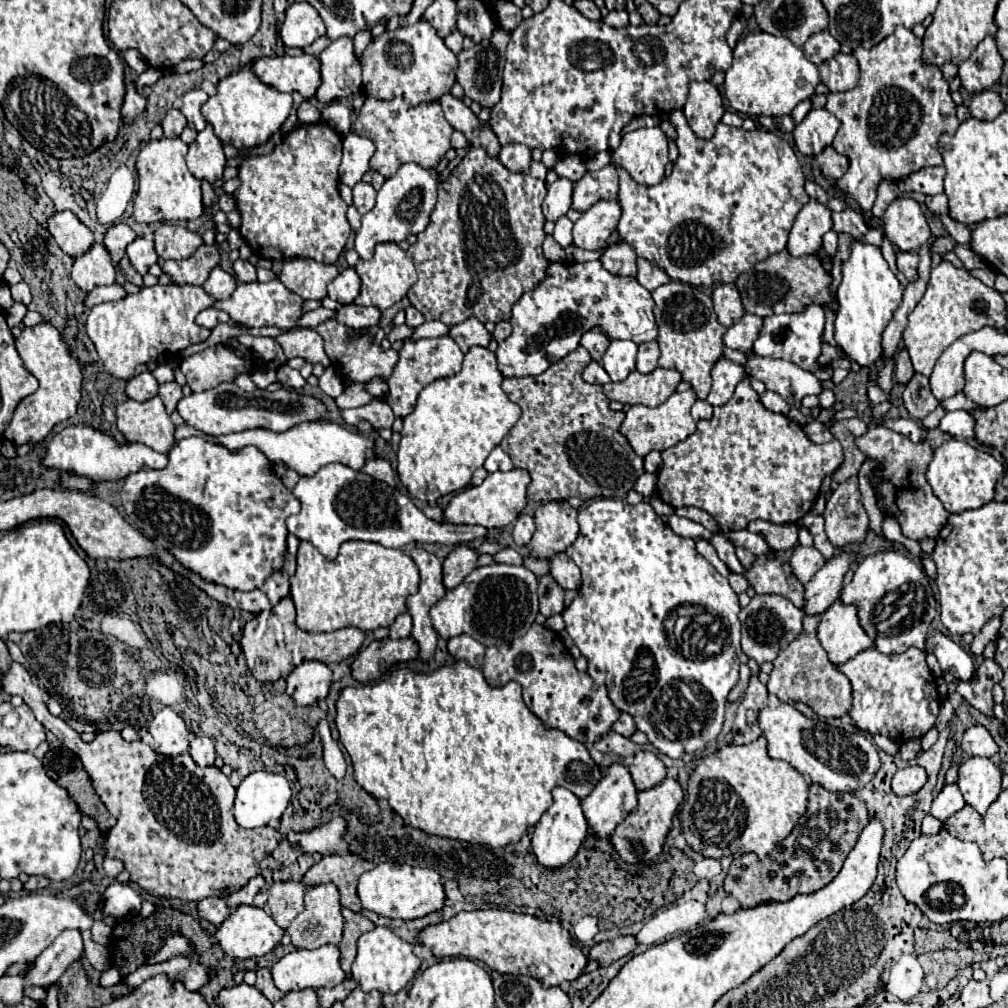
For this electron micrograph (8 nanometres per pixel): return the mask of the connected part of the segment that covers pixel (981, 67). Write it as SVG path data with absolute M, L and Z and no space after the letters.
M987 36L977 44L969 60L965 60L959 66L959 78L967 92L977 94L999 82L1001 68L1003 68L1003 58L997 50L995 38Z

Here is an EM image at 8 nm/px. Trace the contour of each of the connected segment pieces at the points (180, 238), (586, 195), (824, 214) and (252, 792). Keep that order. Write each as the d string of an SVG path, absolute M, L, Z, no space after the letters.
M161 224L155 230L155 252L161 260L183 260L189 258L203 238L177 224Z
M607 164L599 172L587 172L573 188L571 208L585 212L599 200L615 200L619 192L619 174L615 164Z
M809 200L807 206L797 214L795 226L791 226L791 234L787 240L787 252L791 256L815 254L821 250L821 236L829 232L833 226L831 210L817 200Z
M253 772L237 788L235 820L243 828L267 826L271 820L279 820L281 818L281 814L285 812L289 800L291 800L291 788L289 788L289 782L283 776L271 774L271 772Z

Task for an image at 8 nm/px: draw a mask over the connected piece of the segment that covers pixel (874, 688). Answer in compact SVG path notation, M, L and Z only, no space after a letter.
M869 648L859 652L849 662L839 664L837 668L851 680L853 706L849 710L849 716L863 732L871 736L883 734L901 744L927 734L935 726L941 702L935 678L927 668L925 654L921 650L909 648L903 654L885 656L875 648Z

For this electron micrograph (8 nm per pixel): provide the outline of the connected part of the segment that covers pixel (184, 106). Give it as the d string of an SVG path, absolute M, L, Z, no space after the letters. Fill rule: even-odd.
M199 88L187 92L187 94L181 98L179 110L181 110L183 116L187 118L187 126L193 128L193 130L197 130L197 132L201 132L201 130L205 128L205 124L207 124L205 118L201 116L201 106L207 102L207 98L209 98L209 96L207 96L203 90L199 90Z

